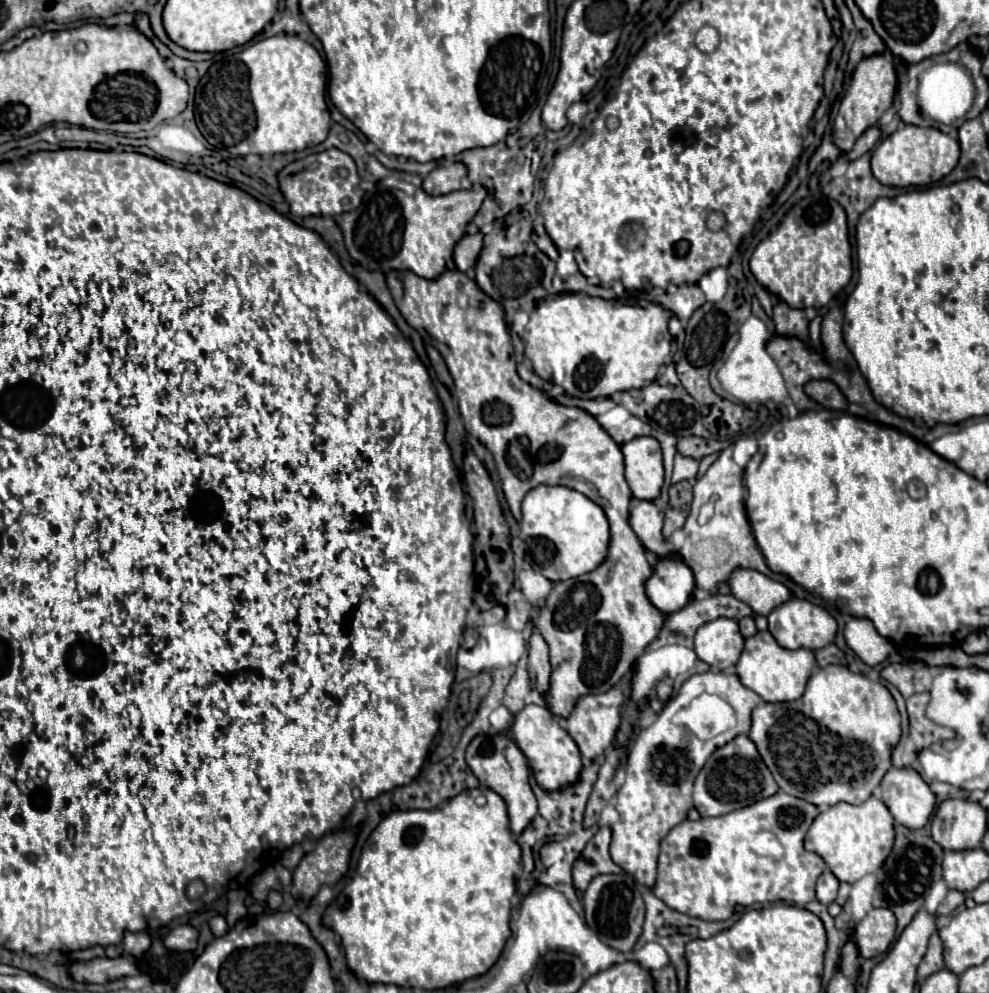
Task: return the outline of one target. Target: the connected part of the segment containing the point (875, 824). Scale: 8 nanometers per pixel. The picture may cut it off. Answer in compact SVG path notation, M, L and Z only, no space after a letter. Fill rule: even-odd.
M869 797L861 805L837 803L819 813L805 837L805 849L823 857L827 867L839 881L855 883L863 875L875 873L893 847L893 815L877 797Z

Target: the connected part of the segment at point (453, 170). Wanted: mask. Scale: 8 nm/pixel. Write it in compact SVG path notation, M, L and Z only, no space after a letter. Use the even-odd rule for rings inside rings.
M451 163L447 167L437 167L433 169L425 181L423 181L423 189L429 195L445 195L451 191L461 189L461 179L467 175L467 167L463 163Z

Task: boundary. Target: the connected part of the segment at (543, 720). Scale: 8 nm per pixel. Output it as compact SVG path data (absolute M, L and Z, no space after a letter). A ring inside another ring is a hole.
M525 705L515 715L509 735L517 741L519 749L527 757L533 773L537 775L537 783L543 791L561 791L579 781L583 765L581 765L581 753L577 749L577 743L553 717L553 713L549 713L549 709L539 705Z

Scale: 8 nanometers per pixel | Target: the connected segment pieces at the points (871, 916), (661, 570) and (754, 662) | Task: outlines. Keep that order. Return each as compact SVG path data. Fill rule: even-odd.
M879 907L871 909L857 925L855 925L855 943L859 947L861 957L877 957L885 953L895 939L895 917L889 909Z
M677 555L657 557L653 571L645 581L649 601L665 615L673 613L673 609L681 609L681 605L693 597L693 587L693 571Z
M757 631L755 635L745 639L745 649L741 653L739 663L735 665L741 683L753 689L763 701L795 701L805 691L805 683L815 667L815 653L811 649L785 649L781 647L769 631Z

